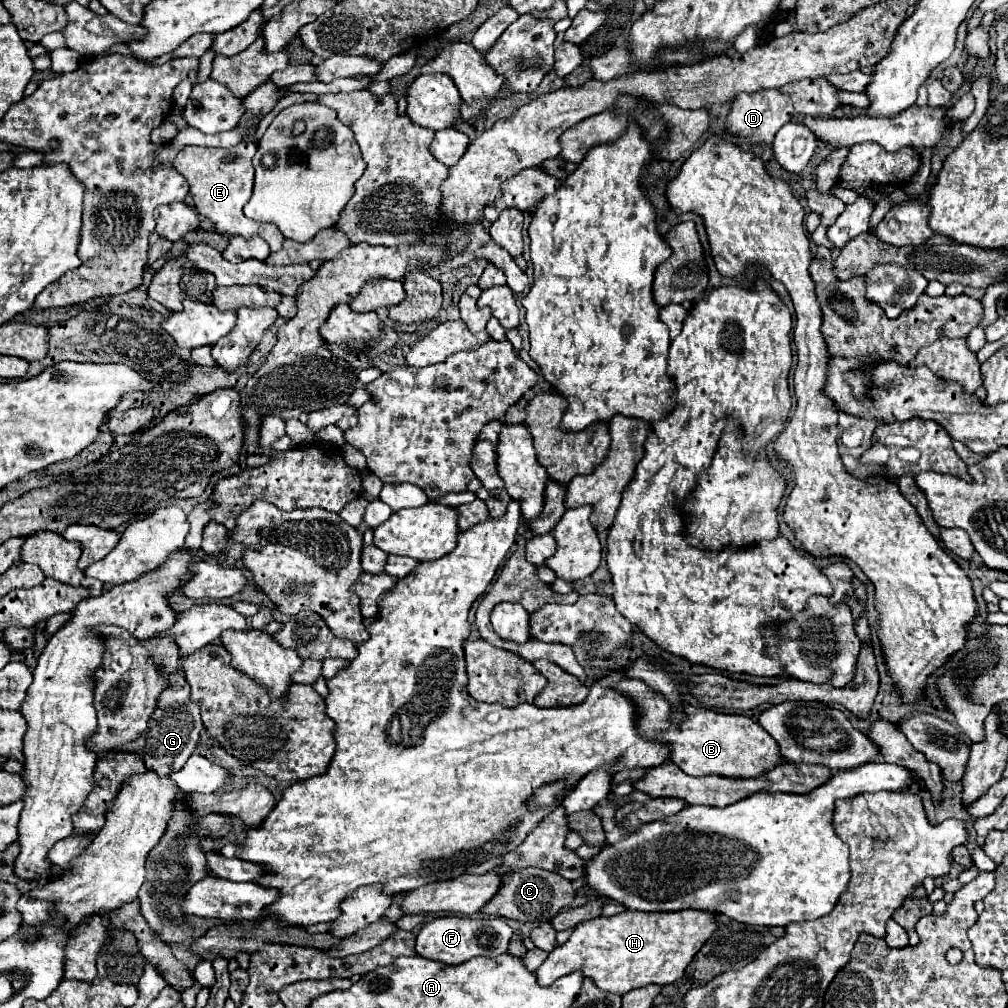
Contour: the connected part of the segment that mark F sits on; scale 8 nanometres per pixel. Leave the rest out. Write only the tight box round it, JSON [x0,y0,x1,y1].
[416,917,512,965]

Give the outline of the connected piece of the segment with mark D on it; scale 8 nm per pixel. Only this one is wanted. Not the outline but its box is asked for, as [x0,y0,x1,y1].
[728,89,794,143]

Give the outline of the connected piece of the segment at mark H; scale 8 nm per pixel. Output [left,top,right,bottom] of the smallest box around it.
[534,911,716,995]

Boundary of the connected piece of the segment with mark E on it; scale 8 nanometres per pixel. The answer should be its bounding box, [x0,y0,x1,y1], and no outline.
[174,141,284,251]

